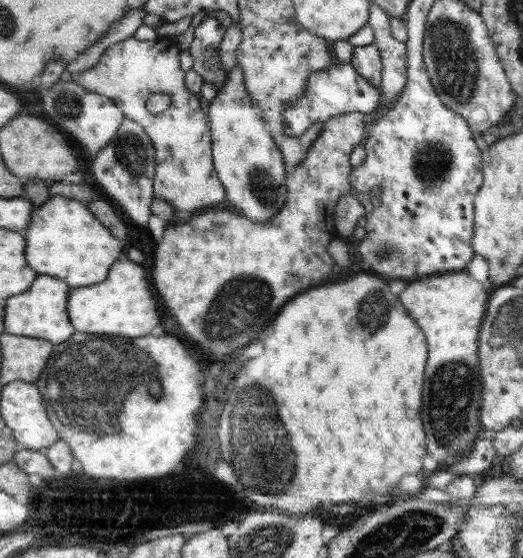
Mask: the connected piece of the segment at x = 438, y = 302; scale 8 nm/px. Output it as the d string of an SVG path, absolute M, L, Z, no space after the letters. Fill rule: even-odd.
M461 270L450 273L441 273L441 276L428 276L420 278L415 282L407 284L407 288L398 296L400 302L405 306L407 313L416 321L416 324L421 328L421 331L425 334L426 344L429 349L429 359L427 359L427 365L425 366L425 385L423 385L423 407L421 407L421 417L423 417L423 427L426 433L426 446L427 451L438 461L438 465L451 465L458 459L461 459L461 455L468 453L474 441L477 440L482 430L480 424L480 407L482 404L482 377L480 372L479 357L478 357L478 335L480 327L486 312L486 304L490 290L484 290L483 285L471 278L468 271Z

